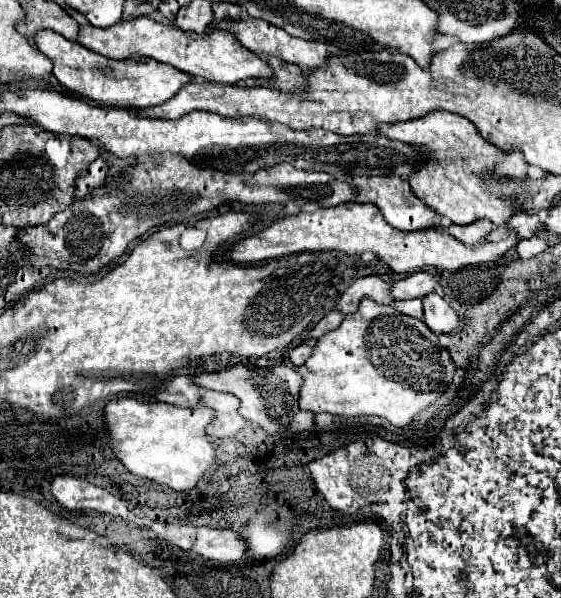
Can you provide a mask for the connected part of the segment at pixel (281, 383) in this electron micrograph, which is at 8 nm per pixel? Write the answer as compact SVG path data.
M231 365L225 367L221 371L213 371L213 373L201 373L195 375L193 381L203 387L203 389L215 389L215 391L225 391L225 393L233 393L239 401L239 413L253 421L259 423L261 427L267 429L267 433L313 433L313 413L309 411L301 411L297 405L297 395L299 395L299 387L303 383L299 371L295 371L293 367L271 367L271 369L249 369L245 365Z

